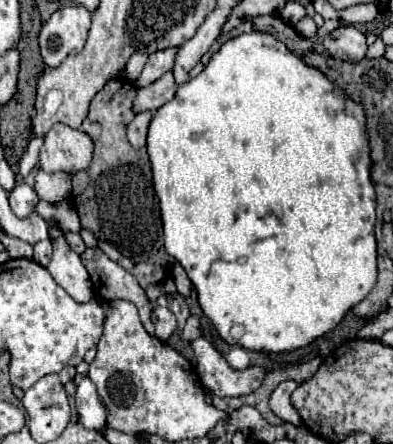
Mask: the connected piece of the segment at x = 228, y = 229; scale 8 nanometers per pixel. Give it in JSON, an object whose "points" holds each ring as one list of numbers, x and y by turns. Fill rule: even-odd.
{"points":[[252,31,252,33,242,33,238,37,232,37,230,41,226,41,220,51,216,51,210,59,210,63,204,67,204,71,198,75,198,77,192,77,188,79,188,83,180,85,174,99,168,101,166,105,162,105,156,115,152,117,152,123,148,127,148,157,150,157,150,163,152,163,152,175,154,175,154,191,158,195,158,201,160,201,160,215,163,227,164,247,168,251,168,255,172,255,182,267,184,271,188,273,196,293,198,293,198,301,200,301,200,307,204,311,204,315,214,323,214,327,218,329,220,337,230,343,230,345,240,345,248,351,274,351,274,353,282,353,282,351,292,351,292,349,298,349,298,347,304,347,308,343,312,343,314,339,322,337,324,333,328,333,330,329,334,329,346,315,348,309,352,309,356,303,360,303,368,293,370,289,374,287,376,283,376,238,374,234,374,228,377,221,376,218,376,193,374,183,372,183,372,175,370,175,370,169,372,169,372,161,370,161,370,147,368,147,368,137,366,137,366,131,362,131,362,135,358,135,358,129,364,129,366,127,366,113,364,113,364,107,360,103,356,103,354,99,346,101,346,95,340,87,334,87,334,83,314,65,306,65,298,55,294,55,292,51,286,49,284,43,280,43,276,37,272,37,270,33,262,33,262,31],[346,115,348,121,352,121,352,139,350,139,350,147,348,147,348,123,346,123]]}

